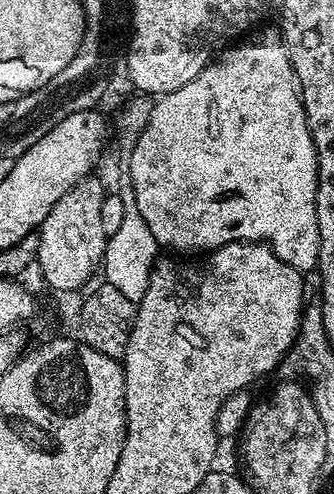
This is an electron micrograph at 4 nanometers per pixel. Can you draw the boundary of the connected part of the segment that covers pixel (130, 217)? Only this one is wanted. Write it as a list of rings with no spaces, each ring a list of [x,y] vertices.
[[[138,94],[131,97],[123,108],[119,111],[118,126],[121,130],[120,142],[118,142],[121,156],[119,189],[117,194],[124,202],[124,212],[122,224],[113,236],[107,237],[104,246],[104,259],[102,261],[103,279],[114,290],[119,290],[125,298],[130,298],[134,302],[140,301],[142,294],[146,294],[146,286],[150,286],[150,274],[152,267],[156,265],[158,259],[158,245],[154,234],[150,234],[150,226],[142,222],[142,216],[138,214],[138,200],[134,193],[133,178],[130,176],[129,160],[132,157],[132,148],[146,122],[152,113],[153,101],[146,94]]]

